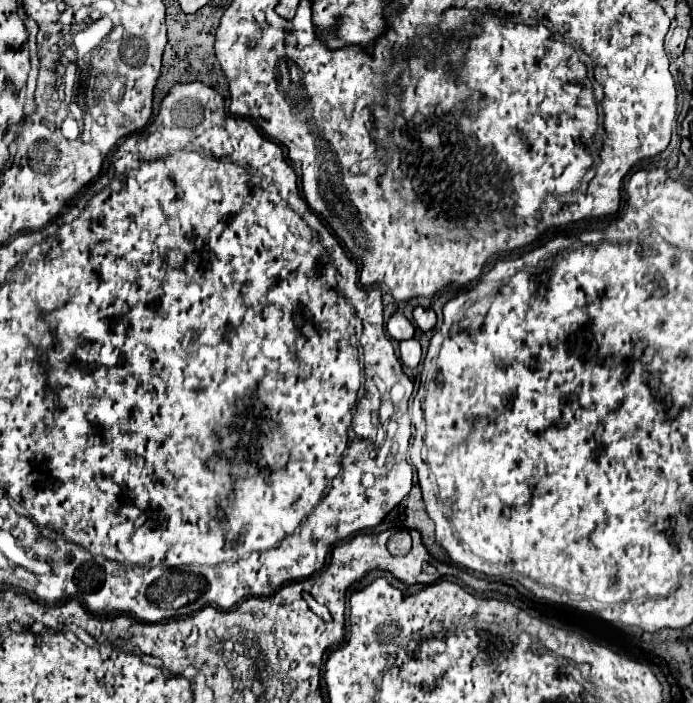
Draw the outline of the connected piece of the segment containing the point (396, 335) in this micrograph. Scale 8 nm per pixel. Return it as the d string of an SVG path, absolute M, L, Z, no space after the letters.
M395 313L395 315L387 321L387 331L389 331L389 335L391 335L393 339L403 341L403 339L411 339L411 337L413 337L415 327L413 327L413 323L411 323L407 317L403 317L401 313Z

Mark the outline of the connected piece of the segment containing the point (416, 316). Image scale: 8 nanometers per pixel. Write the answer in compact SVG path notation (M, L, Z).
M415 307L415 311L413 311L413 321L417 323L417 327L419 327L421 331L429 331L429 329L435 327L437 317L435 317L435 311L433 311L433 309Z

